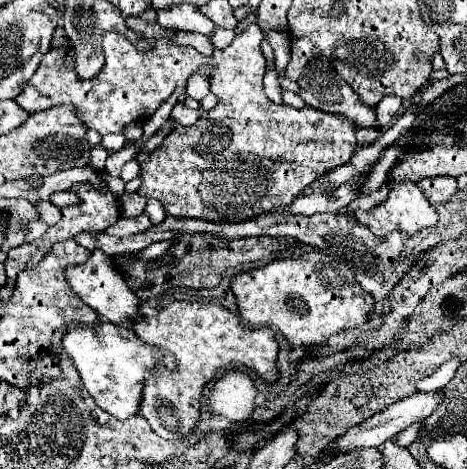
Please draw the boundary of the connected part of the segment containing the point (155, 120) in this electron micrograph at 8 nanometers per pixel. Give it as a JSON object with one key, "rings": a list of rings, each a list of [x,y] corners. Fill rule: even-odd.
{"rings":[[[177,88],[175,92],[172,94],[171,98],[143,124],[143,136],[145,138],[151,138],[159,128],[161,128],[161,124],[169,118],[169,114],[171,114],[171,110],[173,110],[173,106],[177,104],[179,100],[179,96],[185,92],[185,88]]]}

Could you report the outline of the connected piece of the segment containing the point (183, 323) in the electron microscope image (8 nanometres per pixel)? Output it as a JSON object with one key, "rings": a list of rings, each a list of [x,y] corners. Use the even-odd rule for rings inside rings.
{"rings":[[[173,302],[153,318],[137,318],[133,322],[133,330],[143,342],[173,352],[177,360],[177,368],[173,372],[155,370],[155,374],[147,378],[147,386],[143,390],[139,414],[161,438],[183,438],[195,430],[197,414],[203,406],[203,392],[223,368],[247,368],[249,372],[257,372],[257,376],[267,384],[275,384],[279,380],[279,344],[275,332],[269,326],[249,328],[241,318],[237,318],[237,314],[223,306]]]}

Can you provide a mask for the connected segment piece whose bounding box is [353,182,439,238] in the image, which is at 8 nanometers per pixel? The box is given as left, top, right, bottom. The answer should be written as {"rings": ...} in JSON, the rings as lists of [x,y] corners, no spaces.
{"rings":[[[403,182],[403,186],[395,186],[395,190],[391,190],[391,194],[389,194],[387,202],[383,202],[383,206],[377,206],[375,210],[369,210],[369,212],[357,210],[353,216],[361,224],[365,224],[377,238],[385,238],[393,230],[413,236],[423,228],[435,228],[439,222],[439,216],[437,216],[433,204],[423,196],[419,186],[413,182]]]}

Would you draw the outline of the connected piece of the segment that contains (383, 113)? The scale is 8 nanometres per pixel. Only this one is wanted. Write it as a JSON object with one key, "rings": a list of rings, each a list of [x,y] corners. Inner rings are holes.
{"rings":[[[389,95],[387,98],[383,98],[379,102],[379,106],[375,106],[375,110],[377,110],[377,124],[379,126],[389,124],[397,116],[401,104],[403,104],[403,100],[397,96]]]}

